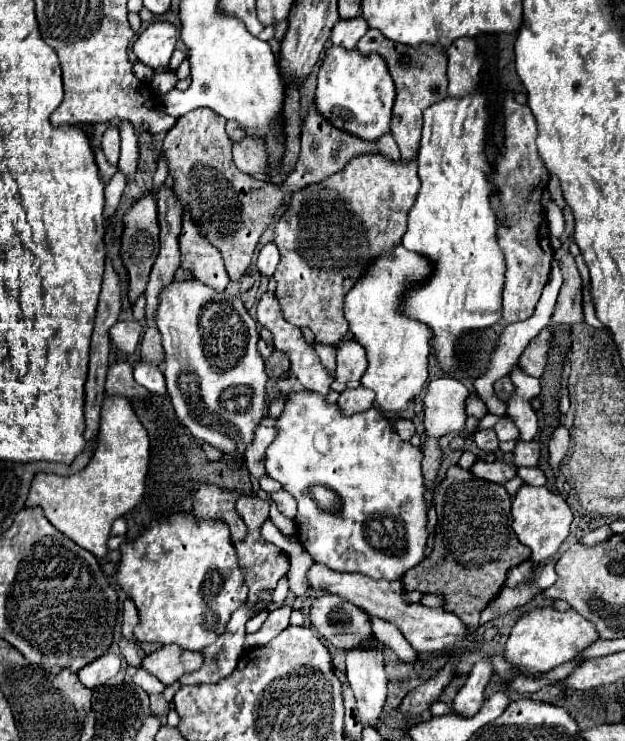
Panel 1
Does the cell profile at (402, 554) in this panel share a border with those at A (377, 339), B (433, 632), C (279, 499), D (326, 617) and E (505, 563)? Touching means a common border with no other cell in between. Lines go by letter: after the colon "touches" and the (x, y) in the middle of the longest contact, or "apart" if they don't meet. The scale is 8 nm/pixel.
A: touches (381, 410)
B: touches (356, 572)
C: touches (295, 500)
D: apart
E: touches (413, 567)

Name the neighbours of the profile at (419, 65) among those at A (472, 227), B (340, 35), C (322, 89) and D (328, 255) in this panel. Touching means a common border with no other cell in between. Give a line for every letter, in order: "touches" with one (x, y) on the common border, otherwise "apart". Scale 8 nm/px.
A: touches (422, 122)
B: touches (361, 37)
C: touches (391, 79)
D: touches (407, 160)

